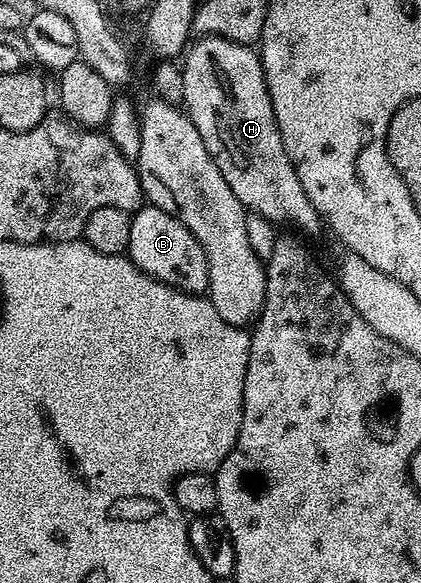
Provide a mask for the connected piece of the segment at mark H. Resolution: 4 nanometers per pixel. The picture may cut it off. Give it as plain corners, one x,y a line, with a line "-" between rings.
202,37
188,46
181,74
185,92
184,108
195,123
211,159
215,159
215,167
219,167
223,179
227,179
227,187
235,191
246,210
258,213
274,223
286,221
287,224
294,225
297,229
306,229
309,233
322,228
323,222
307,199
299,183
299,175
283,147
260,56
248,45
240,45
222,37

